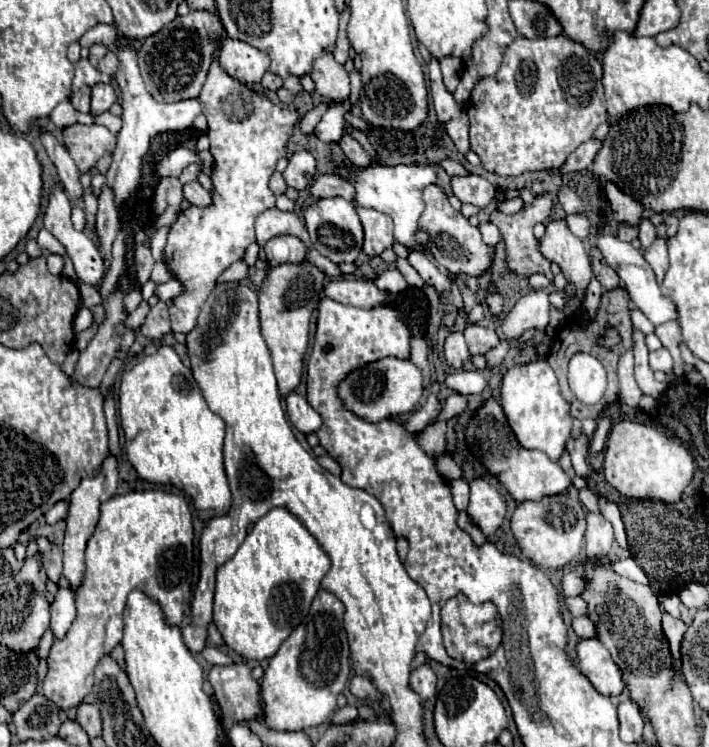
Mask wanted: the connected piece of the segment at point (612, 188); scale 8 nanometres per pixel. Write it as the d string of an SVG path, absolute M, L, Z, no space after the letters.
M604 182L606 196L610 200L614 220L624 222L624 224L640 224L642 220L642 206L634 198L626 196L614 182Z

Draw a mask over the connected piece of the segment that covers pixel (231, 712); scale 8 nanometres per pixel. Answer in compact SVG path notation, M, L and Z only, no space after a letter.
M228 664L228 666L214 666L208 674L208 680L214 688L214 698L222 708L224 718L228 720L250 720L260 716L260 684L252 678L251 669L242 664Z

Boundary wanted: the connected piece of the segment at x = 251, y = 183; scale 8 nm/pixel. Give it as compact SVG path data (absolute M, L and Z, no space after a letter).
M214 54L210 72L206 78L206 84L198 96L202 104L202 114L208 118L208 138L210 138L210 154L214 156L212 164L212 204L198 208L190 206L182 210L172 224L168 232L168 244L164 248L164 262L168 270L174 274L174 278L184 286L184 292L174 298L174 304L170 306L170 322L172 322L172 332L182 332L188 334L196 328L196 318L200 314L202 304L206 302L208 294L216 288L218 278L222 272L236 260L240 260L246 252L246 248L256 242L254 234L254 222L256 218L276 206L276 196L270 190L268 182L270 176L276 170L276 162L280 158L288 156L288 140L292 136L294 126L300 120L300 114L296 108L282 108L274 104L266 92L256 92L242 84L240 80L232 78L224 68L218 64L218 54Z

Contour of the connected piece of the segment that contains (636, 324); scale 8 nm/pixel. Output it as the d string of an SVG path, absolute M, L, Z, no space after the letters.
M638 309L631 311L631 320L633 327L642 331L645 335L649 335L655 332L655 327L650 321L642 314Z

